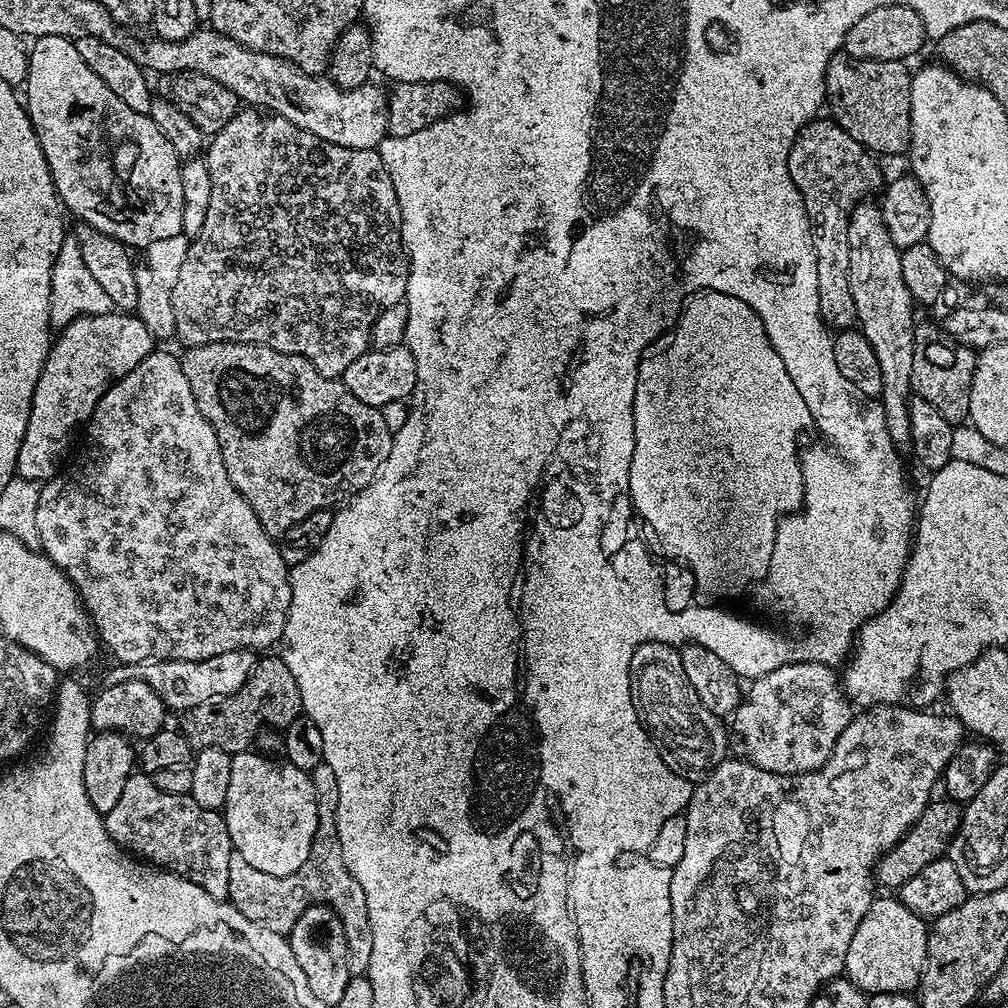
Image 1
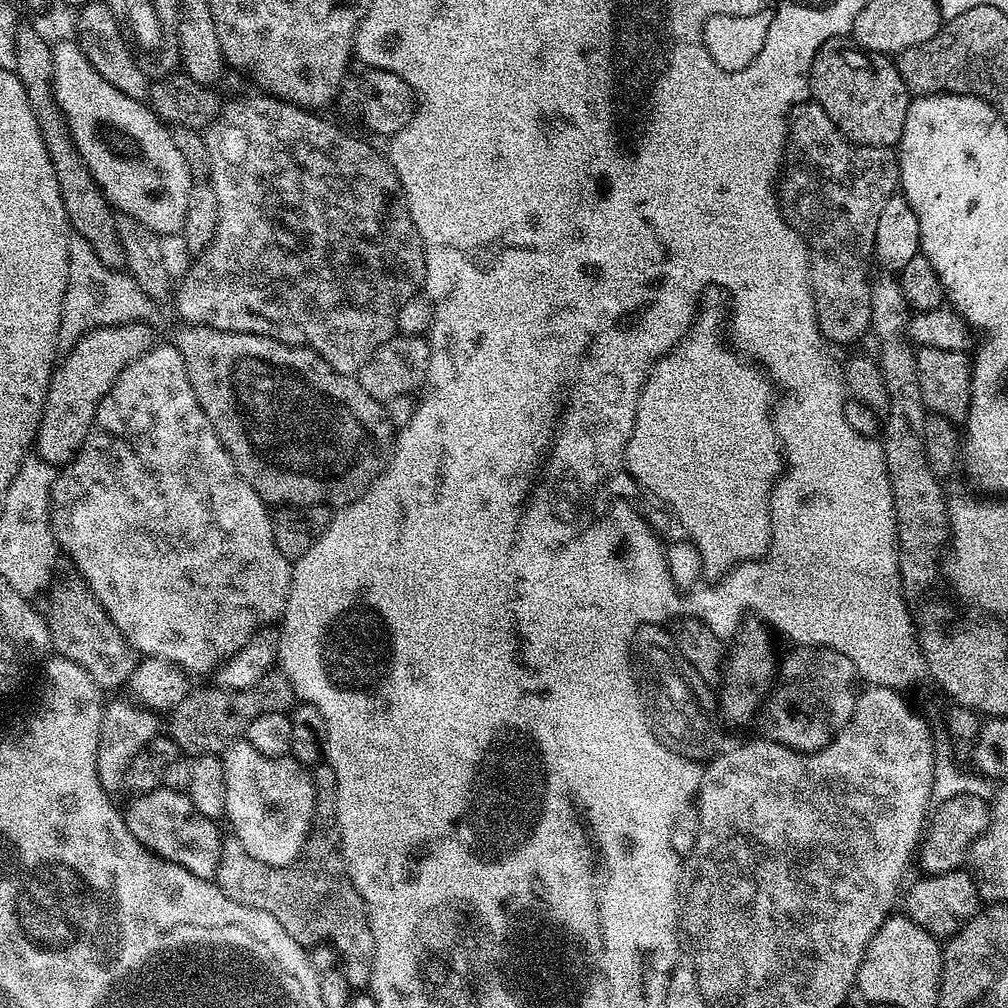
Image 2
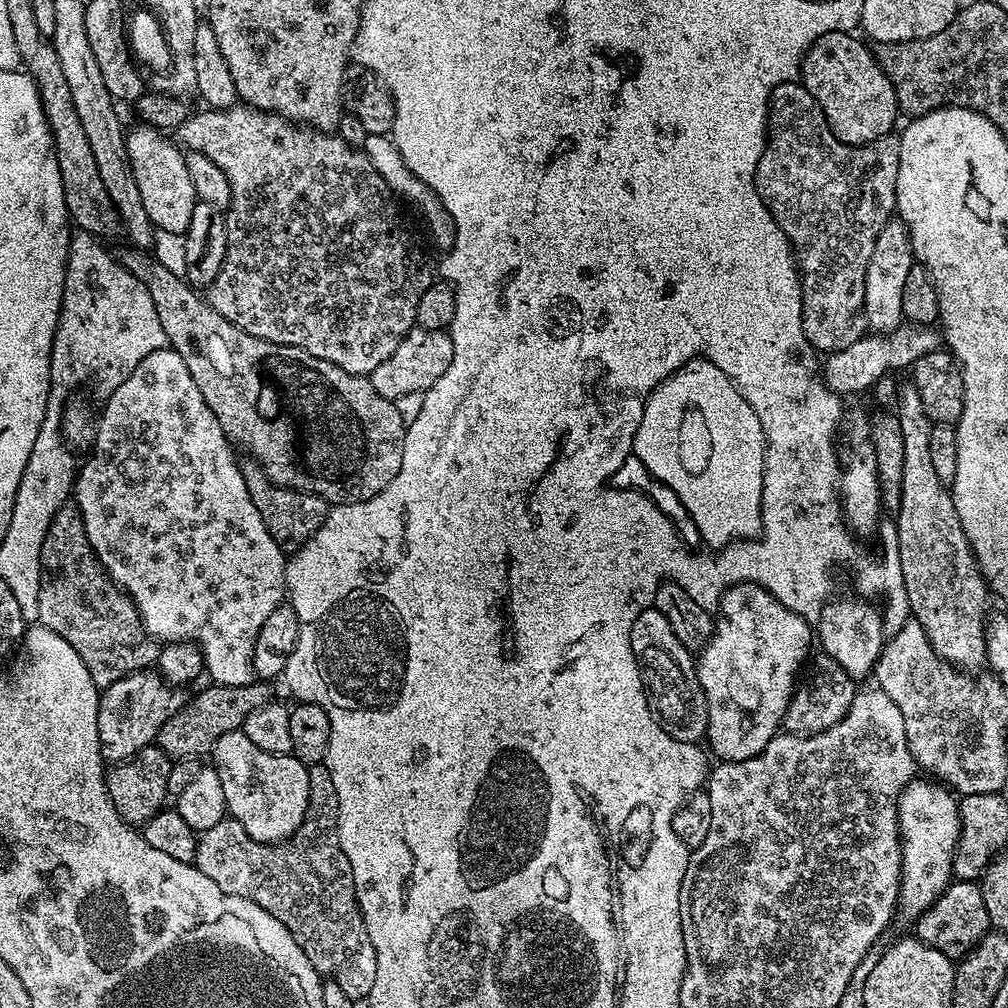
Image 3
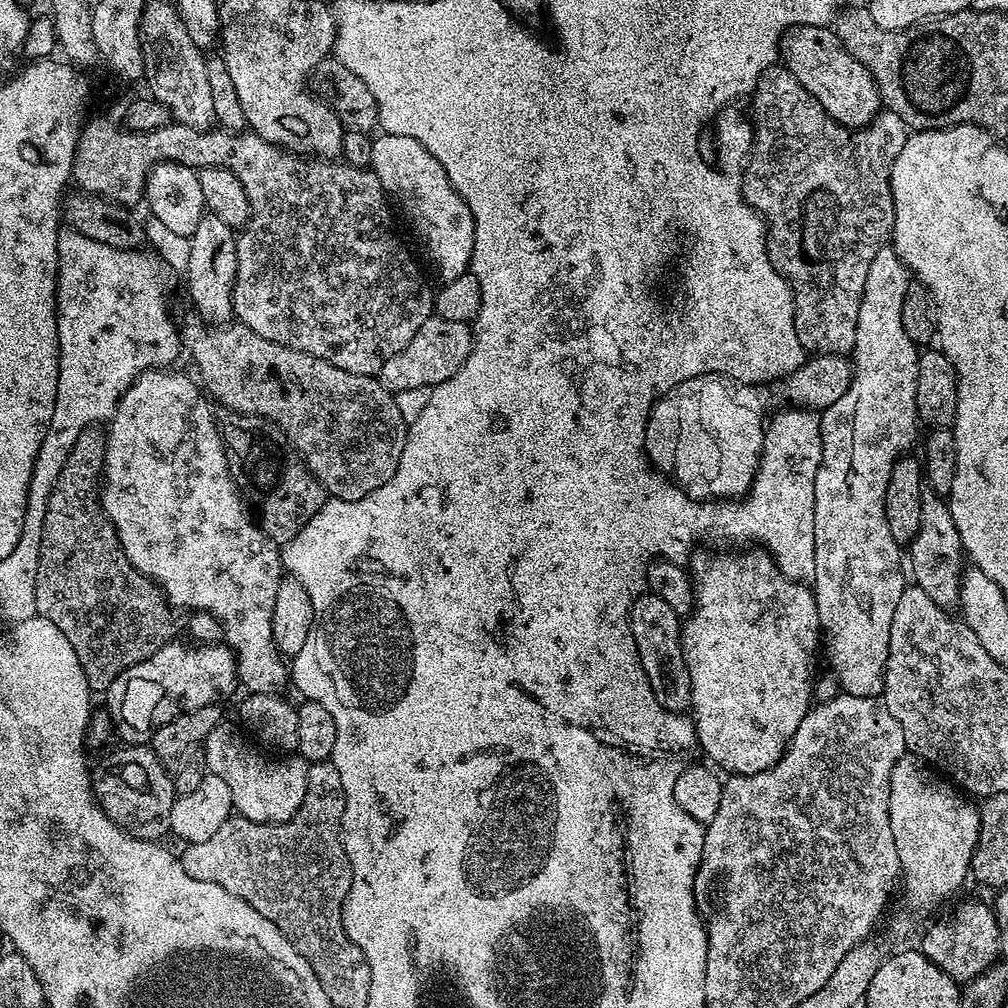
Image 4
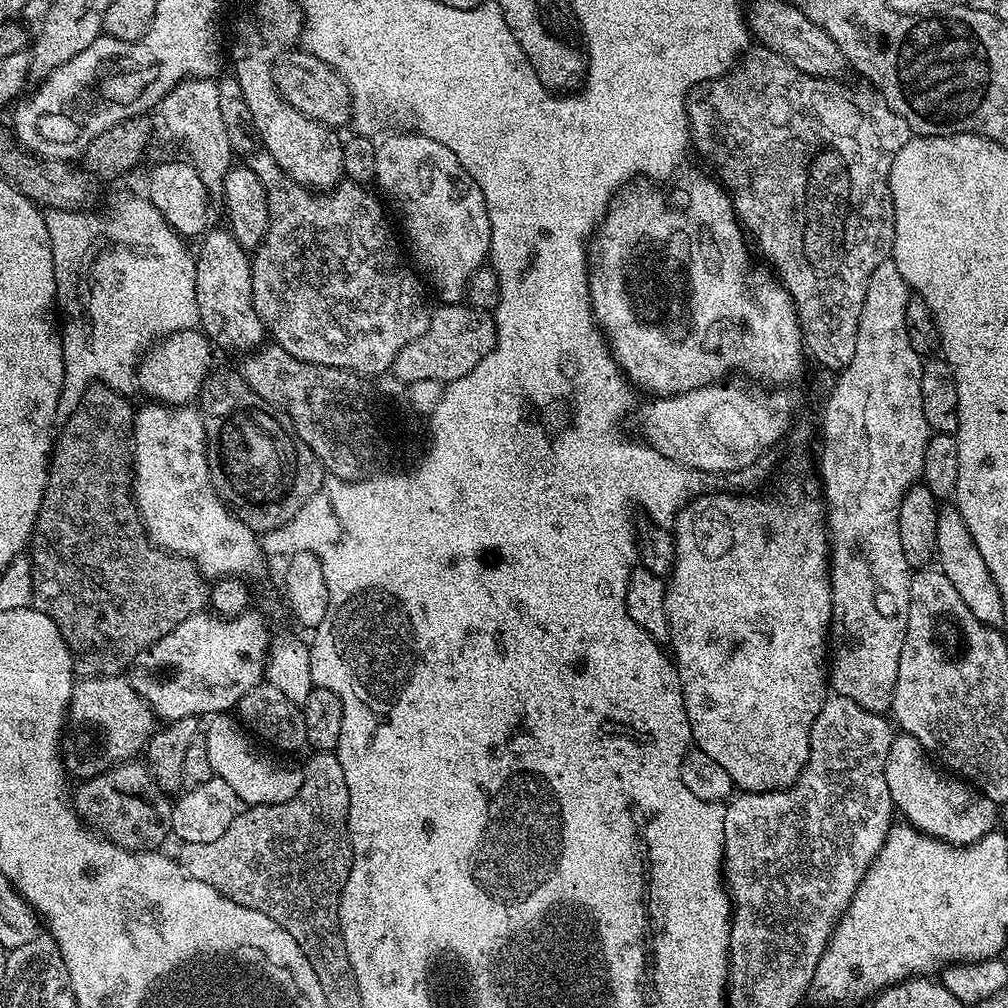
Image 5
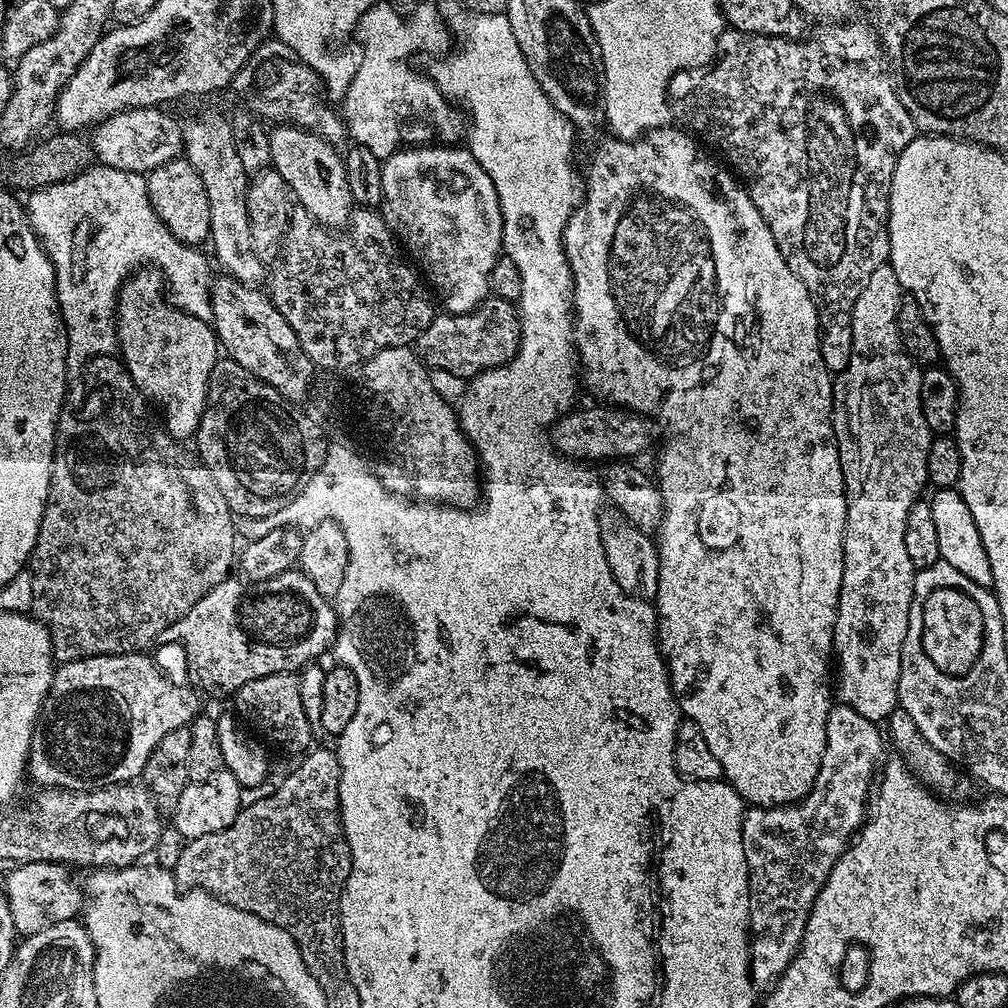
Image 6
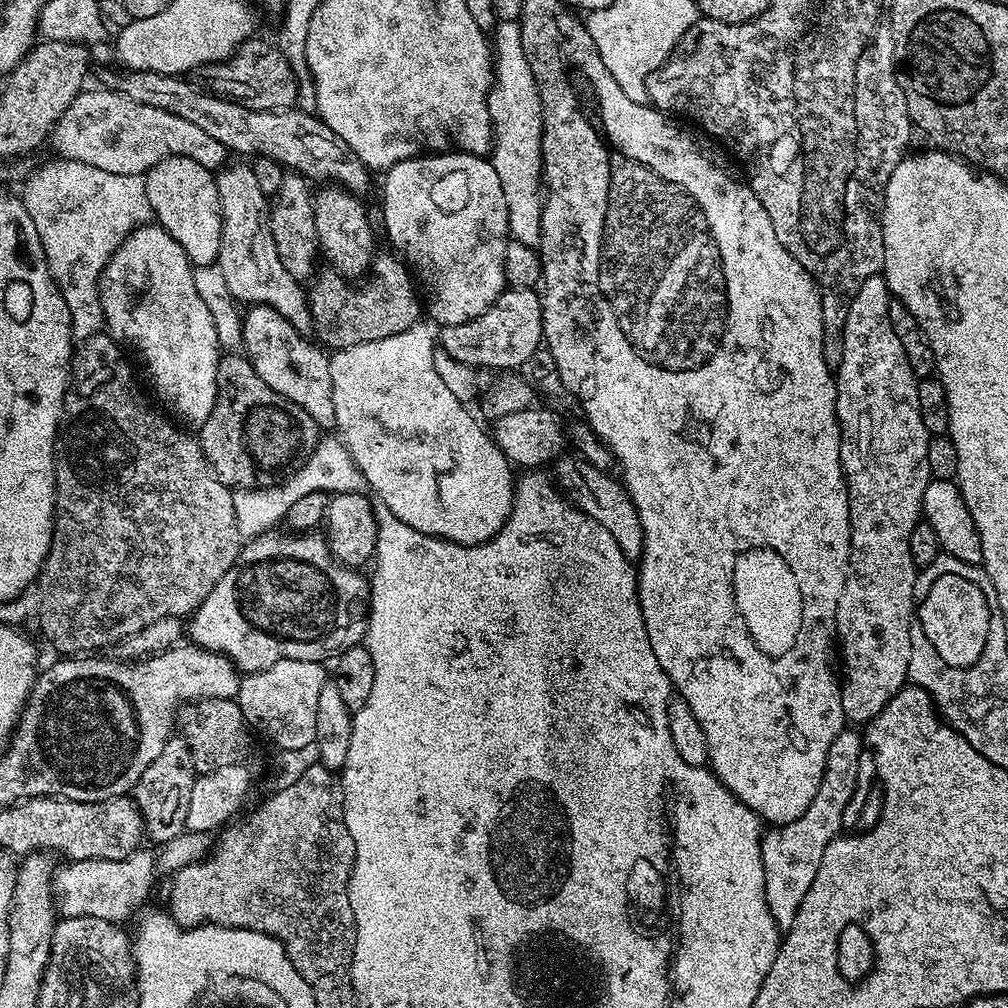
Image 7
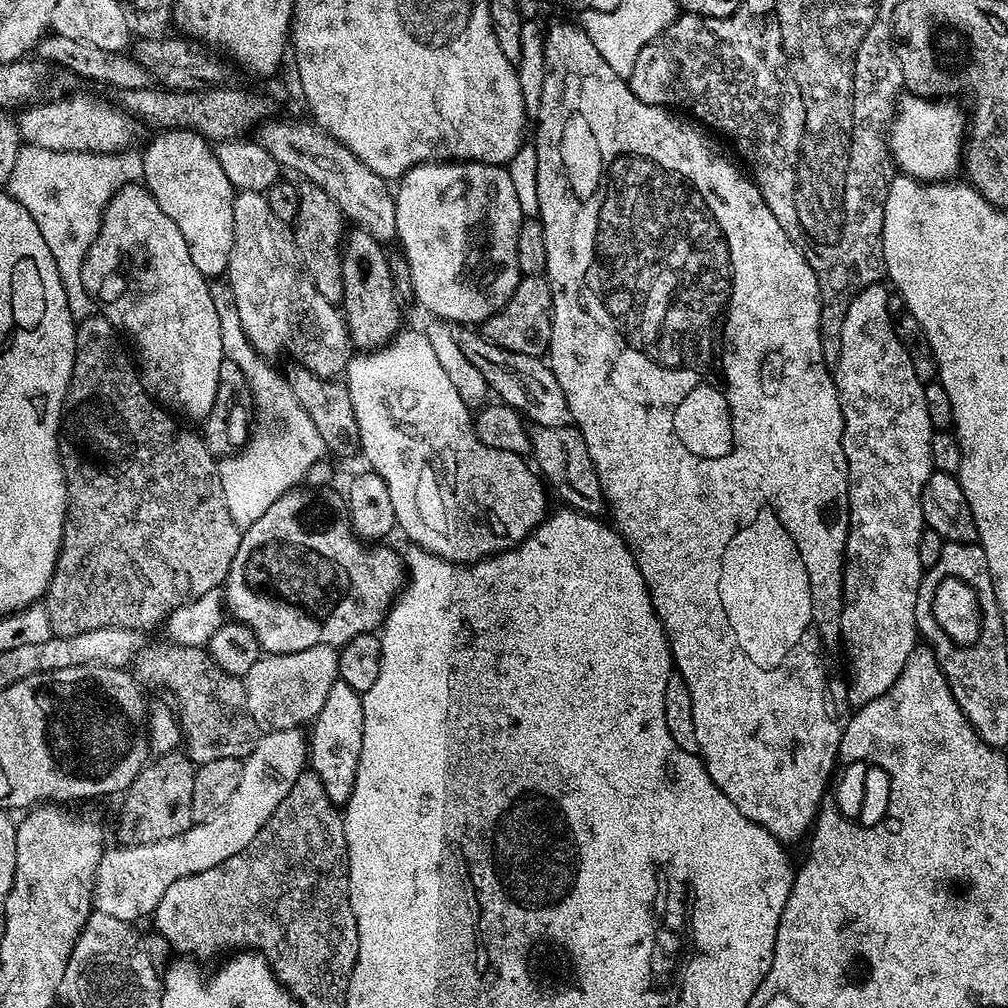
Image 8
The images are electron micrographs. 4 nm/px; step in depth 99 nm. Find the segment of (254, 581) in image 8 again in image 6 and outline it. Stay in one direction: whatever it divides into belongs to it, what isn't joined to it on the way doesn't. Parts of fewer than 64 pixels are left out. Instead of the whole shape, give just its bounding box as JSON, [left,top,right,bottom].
[159,570,338,694]

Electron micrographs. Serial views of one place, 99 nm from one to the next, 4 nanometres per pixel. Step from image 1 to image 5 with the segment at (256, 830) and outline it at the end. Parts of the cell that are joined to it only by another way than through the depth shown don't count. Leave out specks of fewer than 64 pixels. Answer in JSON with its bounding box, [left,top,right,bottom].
[202,714,304,805]

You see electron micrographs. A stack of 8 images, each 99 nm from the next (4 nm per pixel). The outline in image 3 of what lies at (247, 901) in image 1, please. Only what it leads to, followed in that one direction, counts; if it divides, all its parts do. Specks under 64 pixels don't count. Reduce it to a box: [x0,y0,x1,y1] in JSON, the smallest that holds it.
[194,763,378,1002]

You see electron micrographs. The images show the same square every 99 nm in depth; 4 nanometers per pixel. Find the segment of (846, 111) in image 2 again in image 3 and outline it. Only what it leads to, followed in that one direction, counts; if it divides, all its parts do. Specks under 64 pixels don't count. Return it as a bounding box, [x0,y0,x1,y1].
[799,32,900,144]

